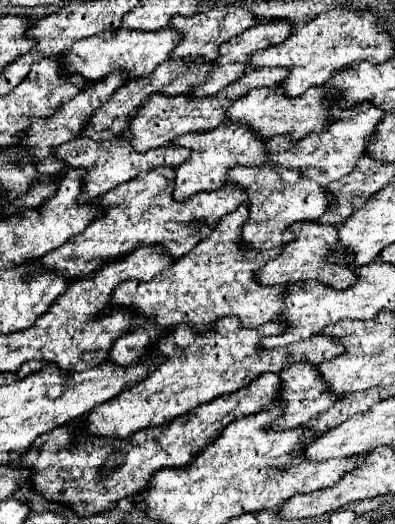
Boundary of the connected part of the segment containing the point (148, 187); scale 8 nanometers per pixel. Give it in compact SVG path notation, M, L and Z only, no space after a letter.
M155 169L155 173L143 173L143 177L135 177L135 181L127 181L127 185L119 185L99 197L97 205L103 209L101 217L93 219L87 229L75 237L71 237L61 247L39 259L39 265L47 271L61 271L67 279L85 277L85 263L95 259L117 259L131 249L145 245L161 245L167 255L173 259L189 253L211 229L215 229L217 221L243 205L243 193L239 189L219 189L215 193L197 193L187 201L173 201L171 197L171 181L175 181L175 169Z

